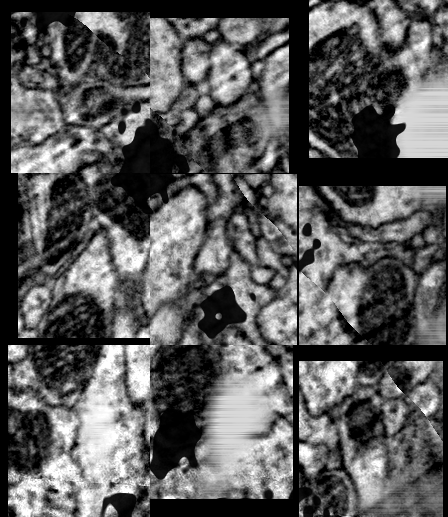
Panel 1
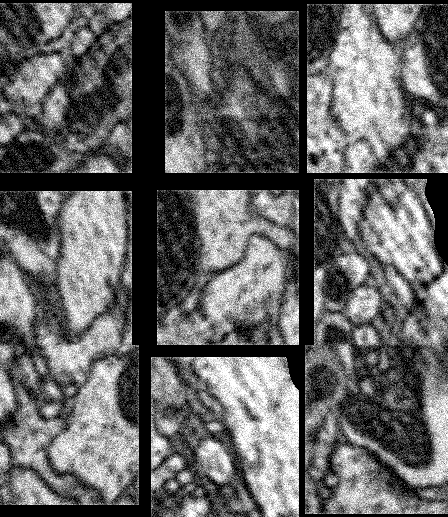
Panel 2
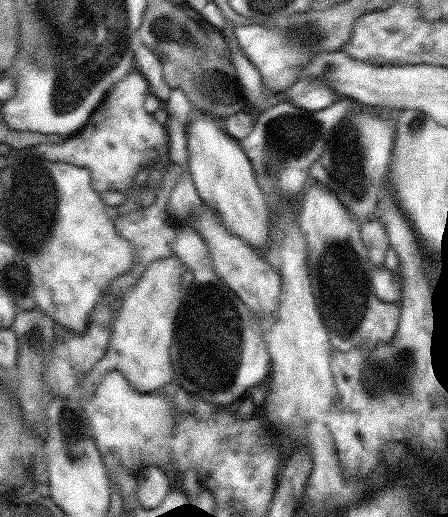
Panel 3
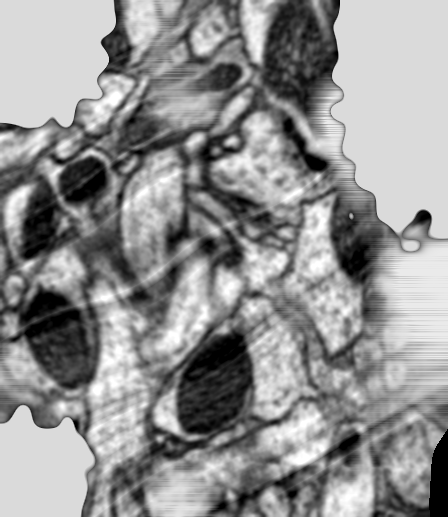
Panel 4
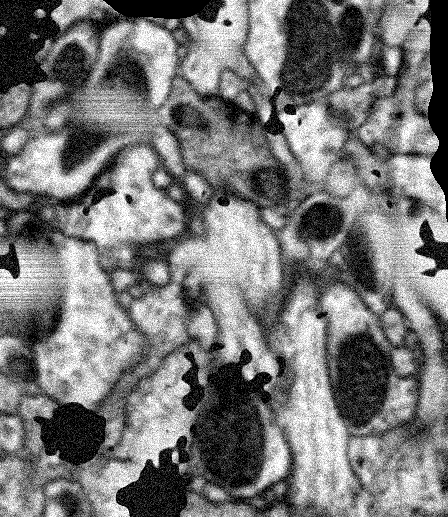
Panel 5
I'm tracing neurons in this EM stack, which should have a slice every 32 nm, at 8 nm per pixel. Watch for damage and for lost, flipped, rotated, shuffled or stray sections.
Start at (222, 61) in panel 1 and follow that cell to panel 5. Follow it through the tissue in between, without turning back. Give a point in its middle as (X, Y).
(200, 68)

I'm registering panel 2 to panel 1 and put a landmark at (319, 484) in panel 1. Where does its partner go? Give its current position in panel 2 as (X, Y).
(292, 258)

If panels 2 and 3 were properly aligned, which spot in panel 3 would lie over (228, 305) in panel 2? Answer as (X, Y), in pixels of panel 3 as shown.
(152, 436)

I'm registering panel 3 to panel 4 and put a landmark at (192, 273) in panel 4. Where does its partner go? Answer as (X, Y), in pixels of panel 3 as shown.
(212, 228)

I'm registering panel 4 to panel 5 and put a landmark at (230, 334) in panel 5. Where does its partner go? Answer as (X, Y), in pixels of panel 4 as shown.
(203, 299)

